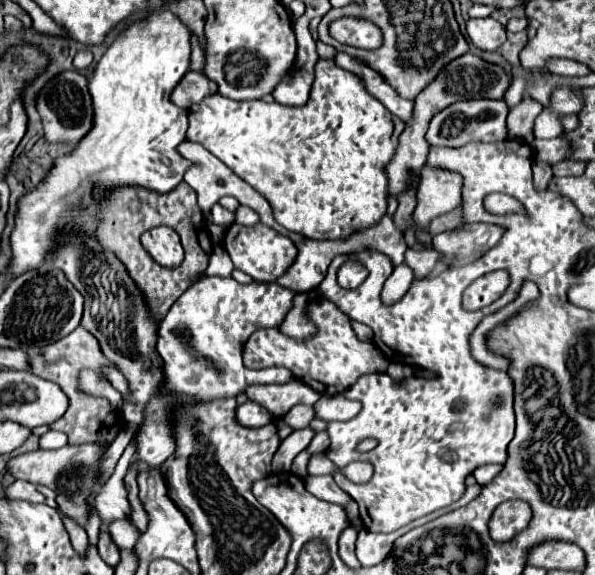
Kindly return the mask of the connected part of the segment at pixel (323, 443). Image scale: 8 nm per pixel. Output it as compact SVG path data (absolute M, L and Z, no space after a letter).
M323 431L323 433L315 433L315 437L313 437L313 441L309 443L307 451L309 451L309 455L317 455L317 453L325 453L327 447L329 447L329 437L327 437L327 433Z

